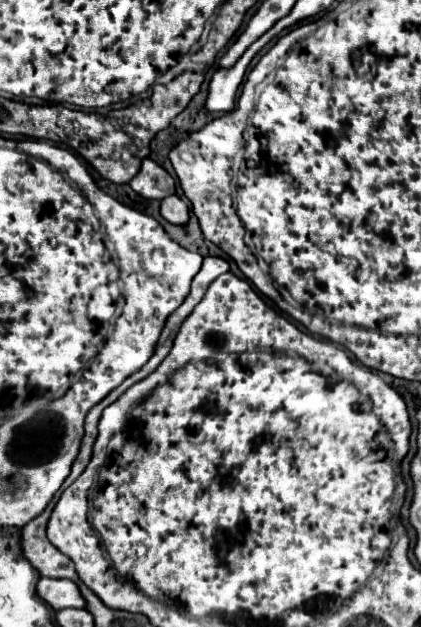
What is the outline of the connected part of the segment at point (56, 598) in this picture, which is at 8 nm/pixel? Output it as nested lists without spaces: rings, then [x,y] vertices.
[[[40,578],[36,584],[36,594],[48,602],[54,610],[62,608],[84,608],[86,602],[78,590],[78,586],[70,580],[56,578]]]

